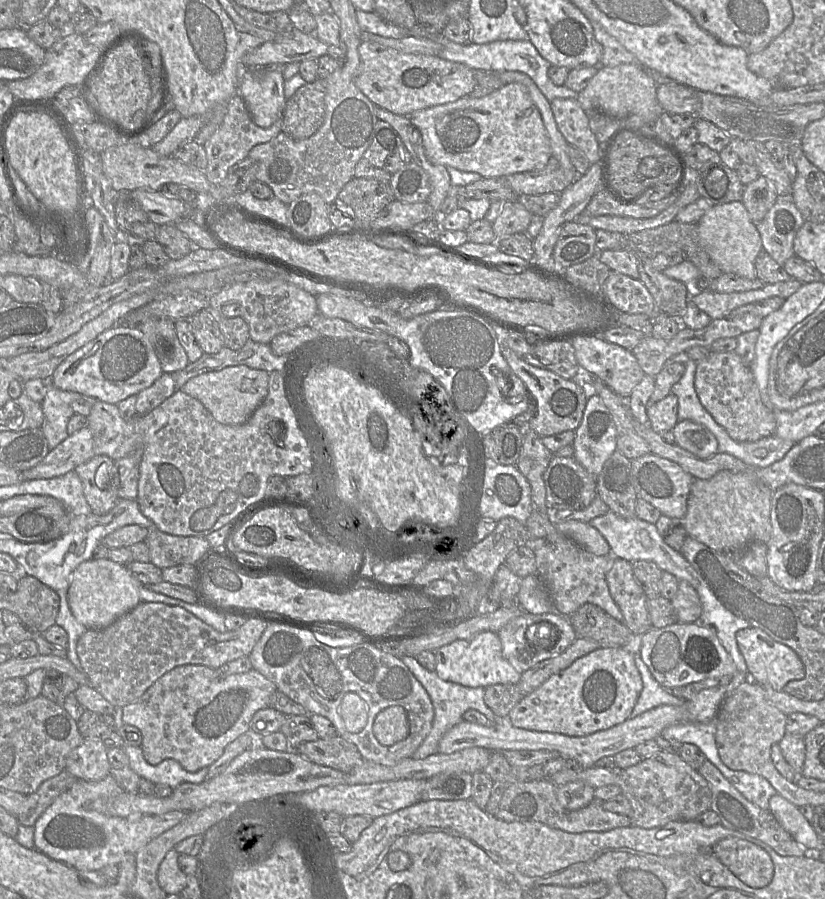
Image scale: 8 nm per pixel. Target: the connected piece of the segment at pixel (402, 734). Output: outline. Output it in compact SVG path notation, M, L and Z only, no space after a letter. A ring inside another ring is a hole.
M399 705L380 711L373 724L373 734L386 747L393 746L407 738L410 725L406 710Z

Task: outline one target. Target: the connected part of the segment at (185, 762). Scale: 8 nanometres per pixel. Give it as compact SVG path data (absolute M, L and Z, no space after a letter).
M182 665L165 673L135 702L122 709L124 724L137 727L142 733L143 755L151 765L174 759L188 772L209 767L223 753L224 748L240 735L250 731L250 721L260 709L270 706L276 685L251 669L246 673L225 676L219 670L204 665Z

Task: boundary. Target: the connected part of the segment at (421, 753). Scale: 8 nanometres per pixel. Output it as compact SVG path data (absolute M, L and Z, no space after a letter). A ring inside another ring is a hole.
M402 656L401 660L425 688L434 707L434 719L431 731L418 749L413 753L413 759L424 759L430 755L438 753L440 739L450 728L462 720L463 714L468 710L479 711L492 722L500 721L484 701L484 687L471 688L457 683L444 681L439 678L435 671L429 671L422 667L415 657Z

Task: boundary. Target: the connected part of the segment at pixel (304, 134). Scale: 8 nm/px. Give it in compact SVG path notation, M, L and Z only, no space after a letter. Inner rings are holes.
M322 80L306 83L286 101L282 132L294 140L311 137L324 123L326 90Z

